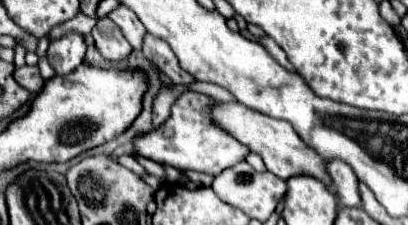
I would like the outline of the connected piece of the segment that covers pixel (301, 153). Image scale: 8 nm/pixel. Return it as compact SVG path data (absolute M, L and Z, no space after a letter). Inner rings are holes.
M215 102L211 106L211 120L215 120L217 126L221 126L221 130L231 134L235 140L245 144L251 152L257 152L263 158L267 170L273 172L275 176L289 180L291 176L297 176L297 174L309 174L313 178L323 180L331 188L325 162L315 154L315 150L307 148L301 142L301 138L295 134L289 122L267 118L265 114L259 114L239 102Z

